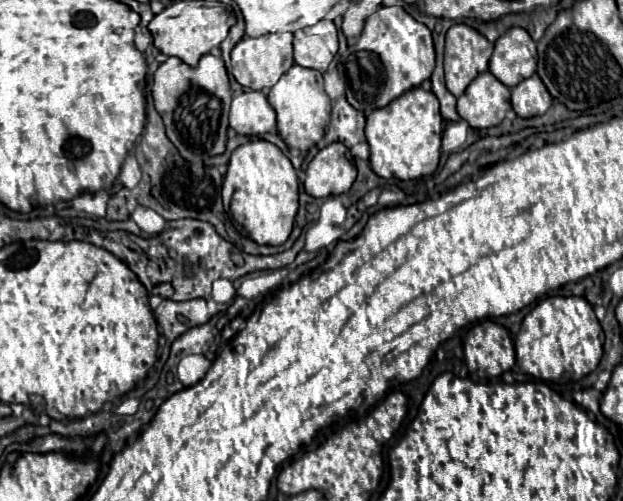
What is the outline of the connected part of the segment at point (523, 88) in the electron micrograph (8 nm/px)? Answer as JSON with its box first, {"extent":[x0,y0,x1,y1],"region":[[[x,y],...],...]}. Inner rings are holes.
{"extent":[512,74,552,118],"region":[[[536,74],[512,88],[512,108],[520,118],[542,116],[550,108],[550,104],[552,96]]]}

